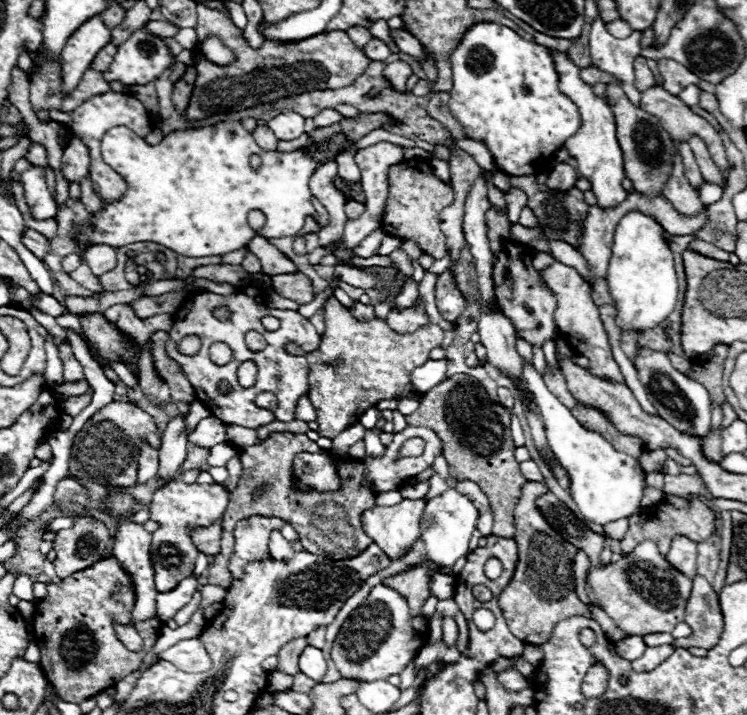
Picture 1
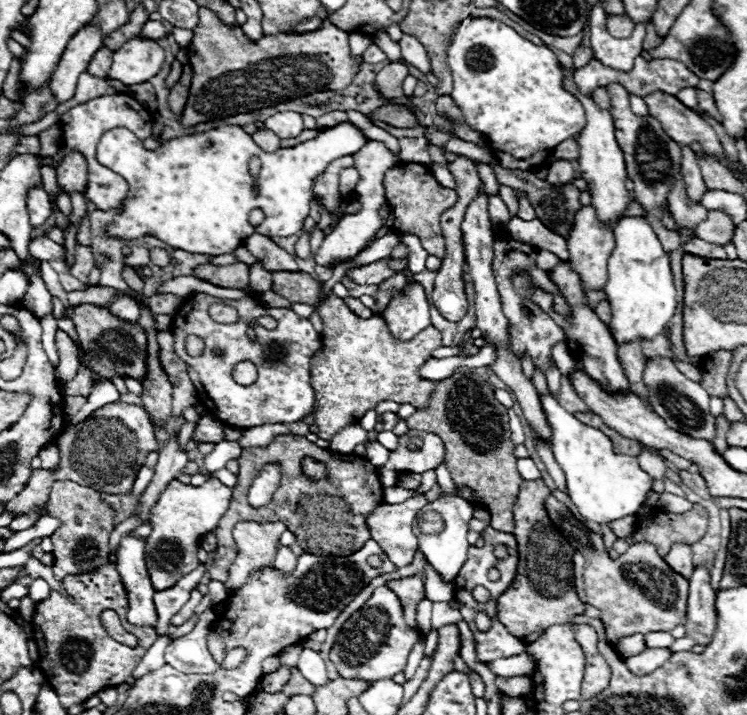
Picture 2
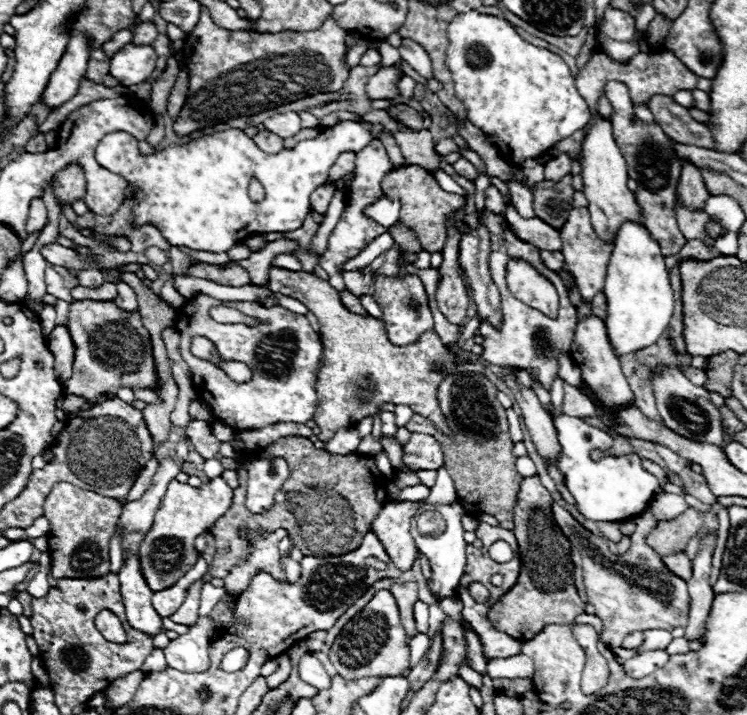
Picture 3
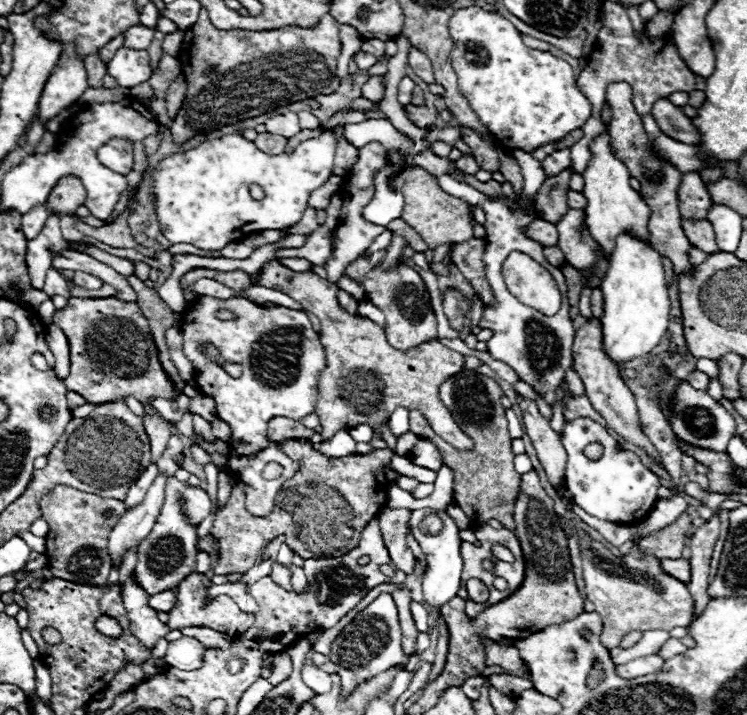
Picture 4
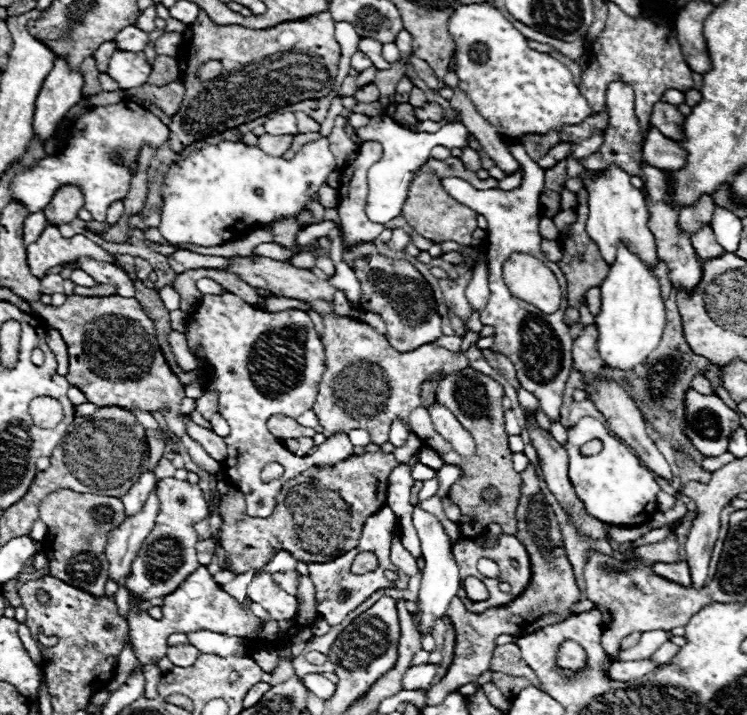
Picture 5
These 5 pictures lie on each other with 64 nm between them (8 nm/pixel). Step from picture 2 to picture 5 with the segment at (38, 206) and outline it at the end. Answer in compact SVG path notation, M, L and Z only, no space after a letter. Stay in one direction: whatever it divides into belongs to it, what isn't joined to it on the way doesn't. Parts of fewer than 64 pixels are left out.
M34 212L34 214L28 214L26 220L24 220L24 244L32 244L34 240L38 240L38 236L42 234L42 230L46 228L48 220L44 216L44 212Z

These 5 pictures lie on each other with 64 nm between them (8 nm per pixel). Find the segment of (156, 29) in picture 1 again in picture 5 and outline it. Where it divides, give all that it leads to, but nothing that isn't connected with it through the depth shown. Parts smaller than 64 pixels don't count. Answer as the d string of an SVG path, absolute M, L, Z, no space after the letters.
M126 26L116 36L118 50L126 50L126 52L142 52L148 42L150 42L148 34L142 32L142 30L138 30L136 26Z

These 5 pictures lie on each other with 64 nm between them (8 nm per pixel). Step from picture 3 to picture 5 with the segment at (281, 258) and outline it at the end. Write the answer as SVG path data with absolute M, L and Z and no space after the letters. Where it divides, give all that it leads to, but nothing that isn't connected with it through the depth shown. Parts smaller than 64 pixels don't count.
M302 252L302 254L298 254L296 258L288 260L288 264L292 264L294 268L306 268L306 270L312 270L312 268L316 266L316 260L314 260L314 256L312 256L312 254Z

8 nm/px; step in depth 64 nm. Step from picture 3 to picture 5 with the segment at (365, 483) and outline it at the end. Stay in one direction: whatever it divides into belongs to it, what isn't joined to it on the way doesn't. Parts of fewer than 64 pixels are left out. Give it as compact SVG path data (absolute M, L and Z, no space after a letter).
M376 452L348 456L334 466L314 466L282 486L276 510L266 520L254 520L246 514L244 496L230 488L220 500L220 546L226 550L228 570L242 574L264 566L276 556L276 548L288 550L300 562L330 562L360 540L360 530L368 516L386 504L388 476L398 466L394 454Z

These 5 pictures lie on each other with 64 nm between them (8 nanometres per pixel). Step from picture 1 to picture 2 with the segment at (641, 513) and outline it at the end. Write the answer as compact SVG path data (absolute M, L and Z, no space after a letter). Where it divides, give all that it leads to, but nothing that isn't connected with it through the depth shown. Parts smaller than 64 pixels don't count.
M700 504L684 514L672 514L664 510L654 510L652 518L644 524L636 524L634 532L626 538L628 544L646 540L652 542L660 556L666 556L674 542L694 544L708 530L708 512Z

